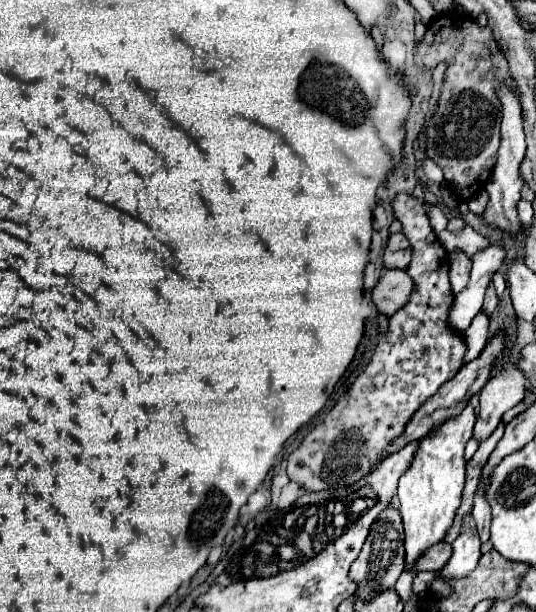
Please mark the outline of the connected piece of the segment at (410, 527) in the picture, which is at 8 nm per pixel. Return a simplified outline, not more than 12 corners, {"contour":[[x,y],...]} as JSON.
{"contour":[[467,406],[399,480],[405,572],[445,540],[465,484]]}

